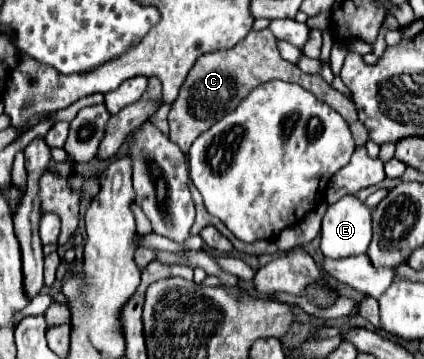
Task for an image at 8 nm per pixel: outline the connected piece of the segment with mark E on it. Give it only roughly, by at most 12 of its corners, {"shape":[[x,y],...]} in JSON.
{"shape":[[356,196],[328,206],[326,258],[364,254],[370,208]]}

